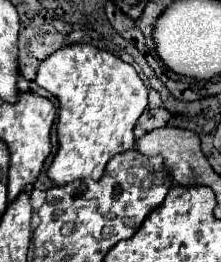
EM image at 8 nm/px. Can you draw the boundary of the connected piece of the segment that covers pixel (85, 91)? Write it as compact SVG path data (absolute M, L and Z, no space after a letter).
M86 43L62 47L60 51L52 53L46 61L42 61L42 65L38 67L36 83L40 87L44 87L46 91L50 91L60 103L60 107L58 107L58 143L60 143L60 147L48 169L48 177L52 179L54 185L66 185L66 183L70 183L74 179L82 179L82 177L100 179L104 173L104 167L112 155L124 153L134 147L132 131L134 131L138 117L142 115L142 111L148 105L148 91L146 91L142 79L138 77L136 69L132 65L124 63L120 57L116 57L104 49L98 49L94 45L86 45Z

